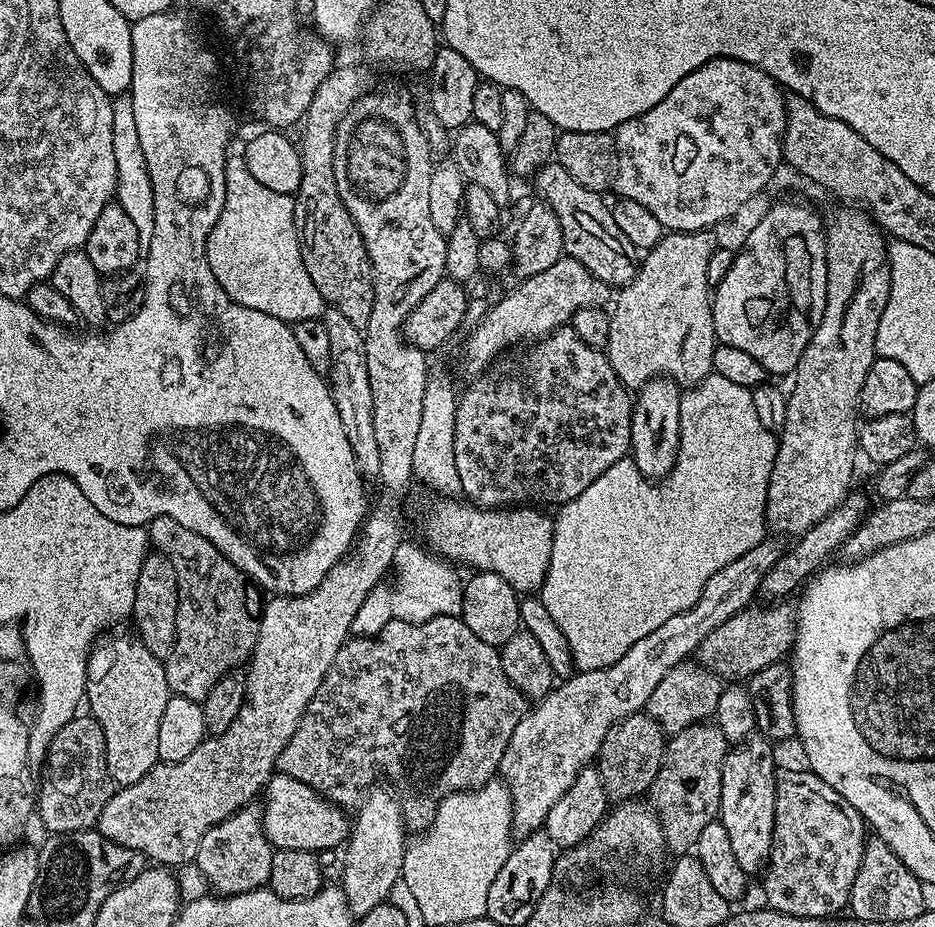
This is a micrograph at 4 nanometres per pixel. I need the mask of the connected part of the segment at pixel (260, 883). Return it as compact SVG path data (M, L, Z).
M249 806L239 808L233 816L206 830L194 863L206 878L209 889L221 896L246 894L255 888L265 887L270 878L273 846L264 836L264 821L259 811Z

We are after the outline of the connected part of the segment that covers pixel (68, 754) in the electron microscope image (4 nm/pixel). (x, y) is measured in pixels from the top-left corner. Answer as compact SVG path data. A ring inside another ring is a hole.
M78 714L70 722L66 722L66 726L62 726L62 730L58 730L58 734L54 734L54 738L50 742L50 750L44 759L44 766L42 769L43 775L49 776L52 781L49 782L48 788L44 788L38 792L38 820L44 823L45 833L55 834L61 836L62 834L70 834L71 832L87 832L97 827L102 810L106 810L106 802L110 802L114 791L114 781L108 763L106 762L106 738L102 734L102 726L98 726L98 722L90 714Z

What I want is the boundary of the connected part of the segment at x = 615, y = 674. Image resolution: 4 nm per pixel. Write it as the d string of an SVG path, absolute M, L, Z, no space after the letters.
M765 538L753 550L748 550L717 574L711 575L704 583L702 594L698 602L690 610L682 614L674 615L669 621L664 622L658 629L646 634L634 642L633 646L616 663L608 667L602 667L594 671L576 672L567 679L557 683L530 711L527 711L518 726L514 728L514 734L503 752L502 762L498 769L499 777L509 790L512 798L512 828L519 837L541 829L544 825L546 815L550 812L562 794L573 785L574 779L580 771L589 767L589 764L599 755L602 742L606 734L618 722L638 711L643 711L649 702L650 695L654 694L655 687L662 682L662 678L669 673L676 664L683 663L694 653L707 634L712 633L726 622L727 618L733 617L735 613L749 607L759 593L762 578L767 570L774 566L781 554L781 547Z

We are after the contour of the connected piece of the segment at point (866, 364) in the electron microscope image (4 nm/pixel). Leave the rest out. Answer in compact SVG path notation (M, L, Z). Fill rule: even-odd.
M848 210L826 224L826 270L828 271L828 297L822 322L814 330L798 366L794 370L796 381L787 393L786 422L780 427L774 470L770 470L768 501L764 519L767 527L784 536L799 538L810 530L830 510L834 510L848 495L852 484L852 471L858 457L858 405L862 382L870 374L870 366L877 360L876 339L878 322L890 298L890 266L885 233L864 210Z

